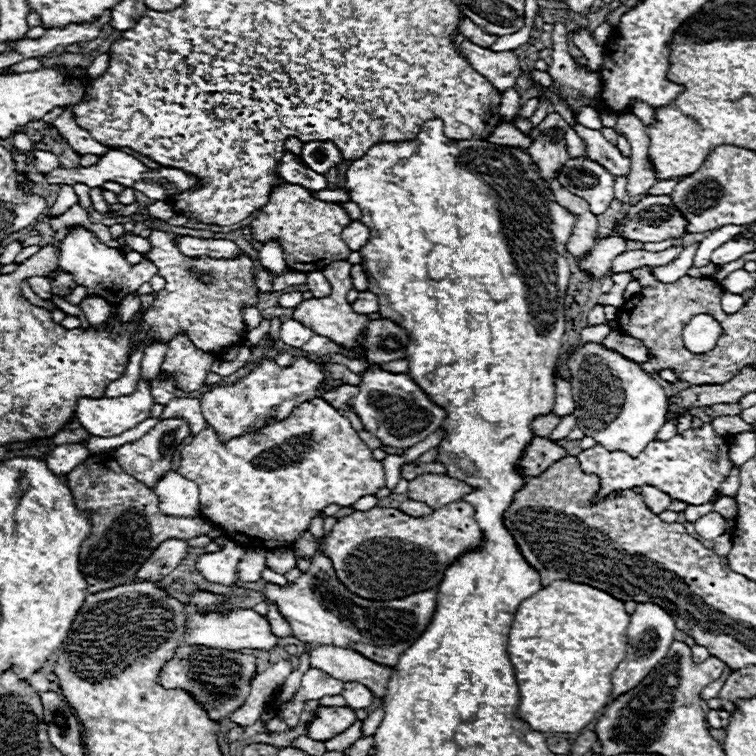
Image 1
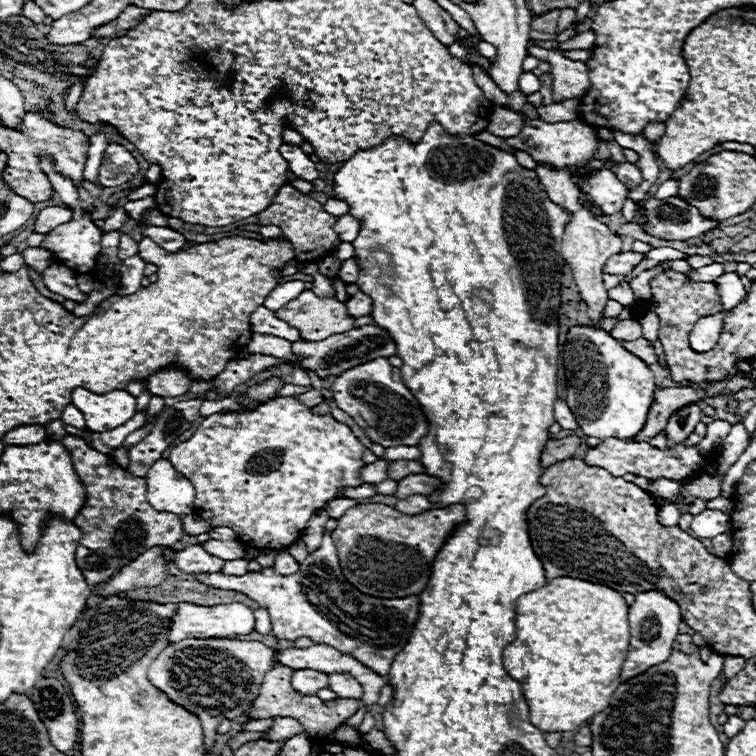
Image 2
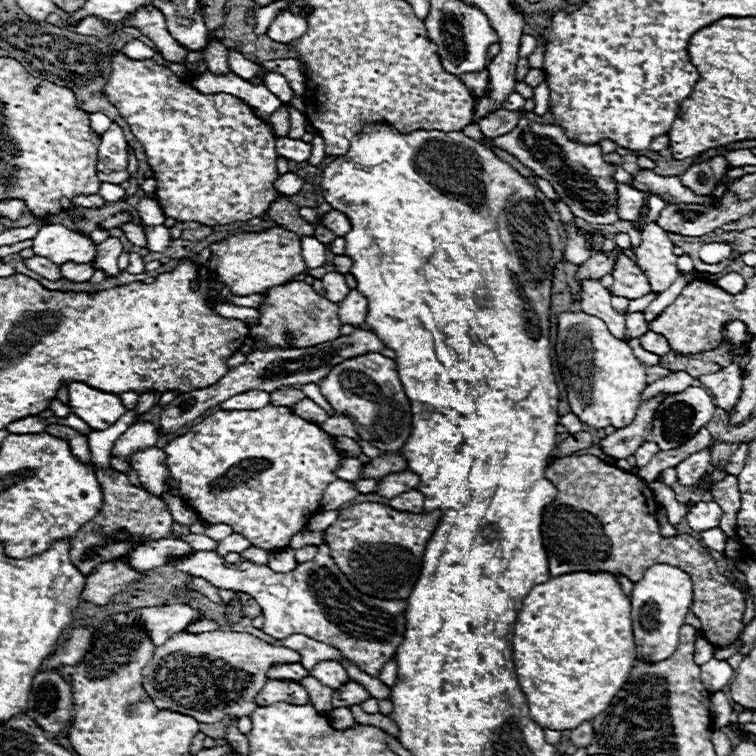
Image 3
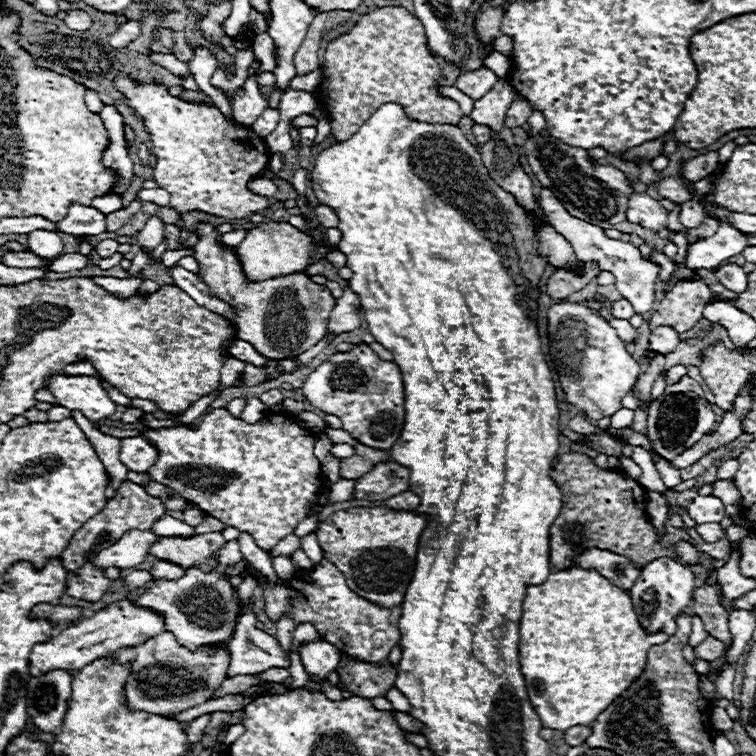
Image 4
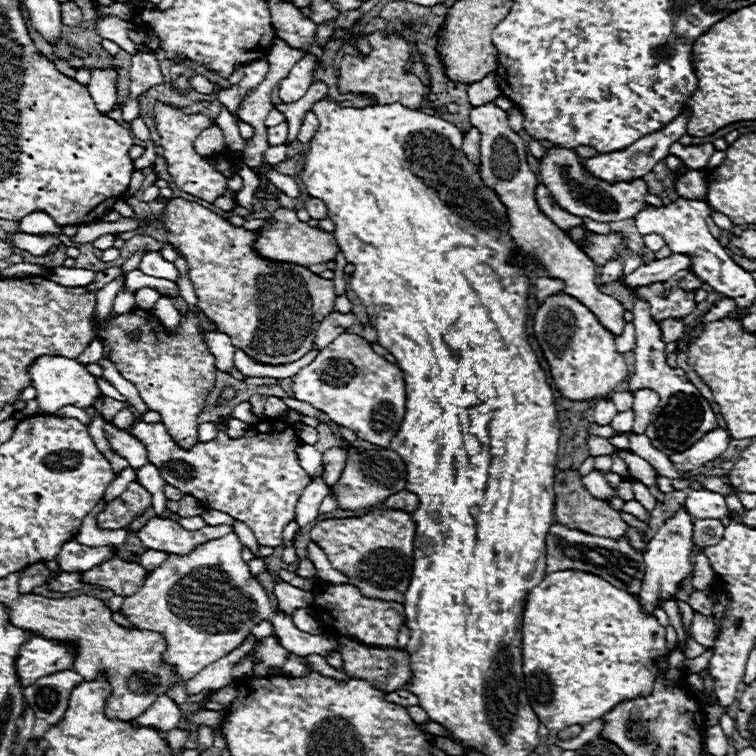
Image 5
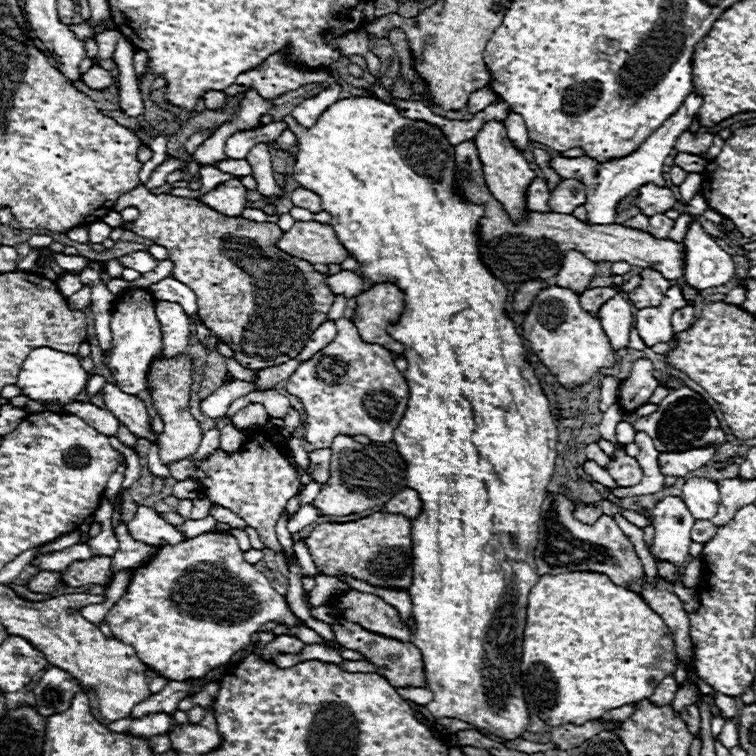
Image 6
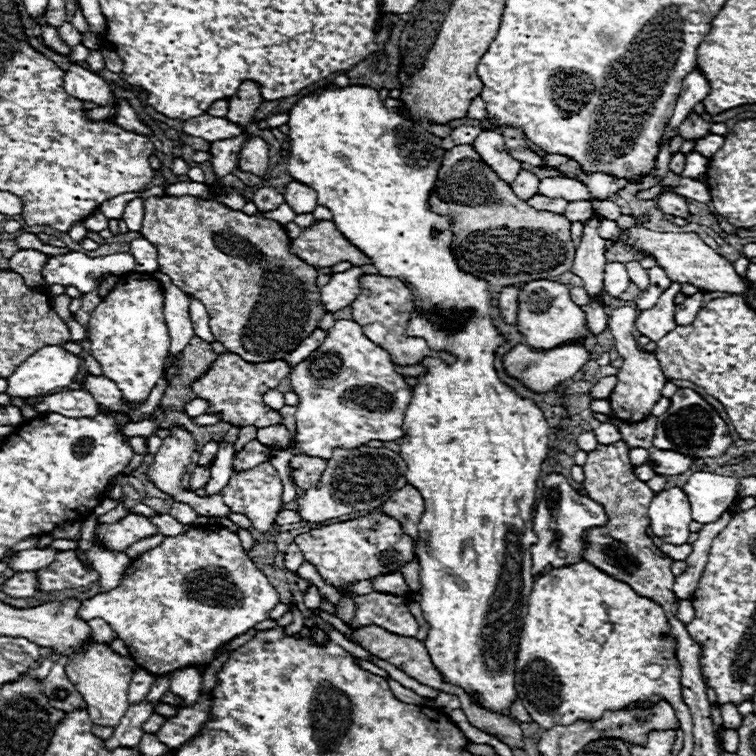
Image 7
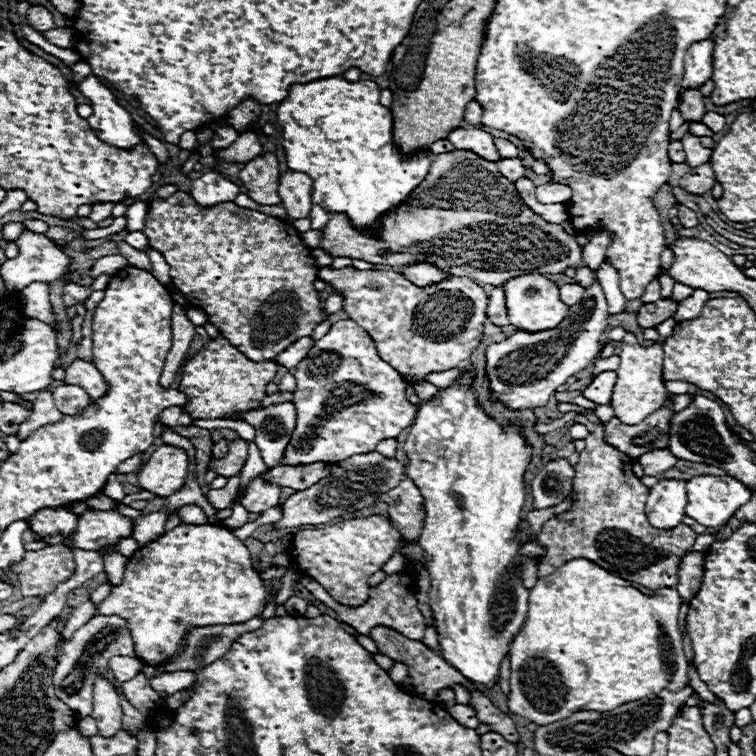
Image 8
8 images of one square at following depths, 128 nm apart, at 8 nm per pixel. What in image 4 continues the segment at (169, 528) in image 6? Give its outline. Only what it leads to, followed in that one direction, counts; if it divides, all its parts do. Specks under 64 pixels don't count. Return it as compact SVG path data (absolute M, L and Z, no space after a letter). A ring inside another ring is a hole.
M218 532L196 534L188 540L184 538L160 538L152 546L152 556L168 560L180 568L200 568L212 572L218 566L218 550L222 548L224 538Z

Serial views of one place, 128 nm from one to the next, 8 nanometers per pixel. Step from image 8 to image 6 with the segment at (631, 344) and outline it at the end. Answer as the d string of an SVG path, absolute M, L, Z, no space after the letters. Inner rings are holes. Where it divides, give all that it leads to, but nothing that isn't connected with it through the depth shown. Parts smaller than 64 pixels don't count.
M620 294L610 298L606 304L602 304L598 312L598 320L602 322L602 328L612 344L612 348L624 348L628 346L628 334L634 322L630 302L626 302ZM640 360L632 368L632 376L626 378L618 388L618 404L624 412L632 412L644 406L654 388L658 388L658 380L652 376L652 362Z

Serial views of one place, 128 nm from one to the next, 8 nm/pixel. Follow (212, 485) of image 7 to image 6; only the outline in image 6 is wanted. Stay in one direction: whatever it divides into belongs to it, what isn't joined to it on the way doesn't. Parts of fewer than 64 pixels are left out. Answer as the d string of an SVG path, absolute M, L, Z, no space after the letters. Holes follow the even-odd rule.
M228 424L222 428L222 436L220 436L220 448L226 452L234 452L244 444L244 432L246 430L238 430L234 424Z

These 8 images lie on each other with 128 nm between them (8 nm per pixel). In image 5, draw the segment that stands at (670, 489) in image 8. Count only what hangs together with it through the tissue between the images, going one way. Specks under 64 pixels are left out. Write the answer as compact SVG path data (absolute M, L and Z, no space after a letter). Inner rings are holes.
M682 508L676 510L674 516L648 542L648 552L644 554L644 564L646 564L644 582L642 582L642 590L636 594L642 612L654 614L654 608L662 606L662 600L676 600L680 584L684 582L684 578L692 574L692 562L690 562L692 550L694 550L692 522L690 522L690 514Z

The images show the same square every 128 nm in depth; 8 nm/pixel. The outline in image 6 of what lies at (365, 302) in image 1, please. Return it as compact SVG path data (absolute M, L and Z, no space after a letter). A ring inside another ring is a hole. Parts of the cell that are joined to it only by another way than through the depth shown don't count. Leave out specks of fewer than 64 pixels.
M326 320L324 324L320 324L320 328L316 328L316 332L312 334L312 340L308 340L308 344L304 346L304 352L300 352L298 360L300 362L308 360L312 354L316 354L324 346L328 346L334 338L336 338L336 322L334 320Z

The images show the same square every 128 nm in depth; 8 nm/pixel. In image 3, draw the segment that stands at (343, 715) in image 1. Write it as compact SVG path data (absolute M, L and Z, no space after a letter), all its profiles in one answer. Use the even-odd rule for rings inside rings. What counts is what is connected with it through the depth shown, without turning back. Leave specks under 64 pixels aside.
M268 678L264 688L258 692L256 696L256 704L258 706L270 706L274 702L286 702L286 704L310 704L310 696L308 692L296 684L296 682L288 682L288 680L276 680L276 678ZM348 682L344 688L340 688L340 692L334 692L332 696L332 708L350 708L354 704L362 704L364 700L368 700L370 694L356 682Z

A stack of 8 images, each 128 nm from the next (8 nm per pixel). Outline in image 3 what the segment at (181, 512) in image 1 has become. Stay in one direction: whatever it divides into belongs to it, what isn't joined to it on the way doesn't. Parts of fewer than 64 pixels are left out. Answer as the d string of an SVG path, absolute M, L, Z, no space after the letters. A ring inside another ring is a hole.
M152 446L152 448L146 448L138 454L132 454L130 460L132 460L132 464L136 468L136 474L138 474L138 480L146 488L146 492L150 492L152 496L158 496L158 498L164 492L172 494L172 496L180 496L178 490L170 490L166 486L166 482L170 478L170 472L166 468L164 450Z

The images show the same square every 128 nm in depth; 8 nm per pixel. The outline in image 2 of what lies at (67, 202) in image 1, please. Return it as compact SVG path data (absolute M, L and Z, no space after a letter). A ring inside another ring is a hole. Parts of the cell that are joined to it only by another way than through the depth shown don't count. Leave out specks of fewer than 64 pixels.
M48 206L42 212L38 212L34 232L50 232L58 224L64 224L64 220L70 220L70 216L72 212L64 206Z

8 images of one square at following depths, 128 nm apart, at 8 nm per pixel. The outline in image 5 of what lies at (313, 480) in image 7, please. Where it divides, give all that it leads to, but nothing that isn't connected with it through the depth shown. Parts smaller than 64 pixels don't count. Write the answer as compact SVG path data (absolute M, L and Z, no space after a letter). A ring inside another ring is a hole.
M332 448L332 450L324 452L324 474L322 474L322 478L328 486L334 486L336 480L340 480L340 474L346 466L346 460L348 460L346 450Z

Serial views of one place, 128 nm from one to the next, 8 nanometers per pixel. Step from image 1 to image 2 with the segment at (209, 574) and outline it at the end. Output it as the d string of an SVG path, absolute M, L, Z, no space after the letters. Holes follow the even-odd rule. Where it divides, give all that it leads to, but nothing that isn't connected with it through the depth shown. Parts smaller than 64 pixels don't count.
M188 546L182 552L168 550L166 558L174 560L176 566L182 572L188 572L188 574L200 574L200 572L214 574L214 572L222 572L224 564L226 564L222 558L216 558L216 556L208 554L202 546Z

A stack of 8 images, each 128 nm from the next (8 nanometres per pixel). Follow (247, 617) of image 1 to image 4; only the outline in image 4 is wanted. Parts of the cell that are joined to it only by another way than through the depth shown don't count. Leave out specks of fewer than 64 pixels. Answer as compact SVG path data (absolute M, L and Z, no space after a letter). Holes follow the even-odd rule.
M120 600L96 612L92 618L86 618L78 622L76 626L66 628L60 636L54 636L52 640L44 644L36 644L36 648L32 648L30 652L30 674L42 676L44 672L50 672L50 670L68 670L68 672L80 670L86 664L94 662L96 658L102 658L122 646L142 644L164 630L166 630L164 616L156 614L154 610L136 606L130 600Z

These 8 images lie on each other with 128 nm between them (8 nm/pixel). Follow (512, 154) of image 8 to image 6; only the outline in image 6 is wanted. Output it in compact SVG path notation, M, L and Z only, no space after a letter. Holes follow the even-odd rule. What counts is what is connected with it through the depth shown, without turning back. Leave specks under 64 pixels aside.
M692 92L692 96L688 96L688 100L684 100L684 104L680 106L680 112L672 114L656 132L652 132L652 136L648 136L638 150L634 150L632 154L624 156L624 158L616 158L616 160L606 160L606 162L596 162L594 158L588 156L580 156L580 158L552 158L552 168L556 170L558 176L562 178L574 178L574 180L582 180L582 184L588 188L588 224L612 224L616 218L616 202L624 196L628 196L632 190L640 188L642 184L658 184L664 186L664 178L662 178L662 164L666 160L666 156L672 152L674 142L678 140L678 136L682 132L686 132L696 116L696 112L702 106L702 98L696 96ZM510 112L508 118L504 120L504 126L508 130L508 138L512 140L512 144L516 144L516 148L524 150L528 146L528 132L526 132L524 120L518 114Z

